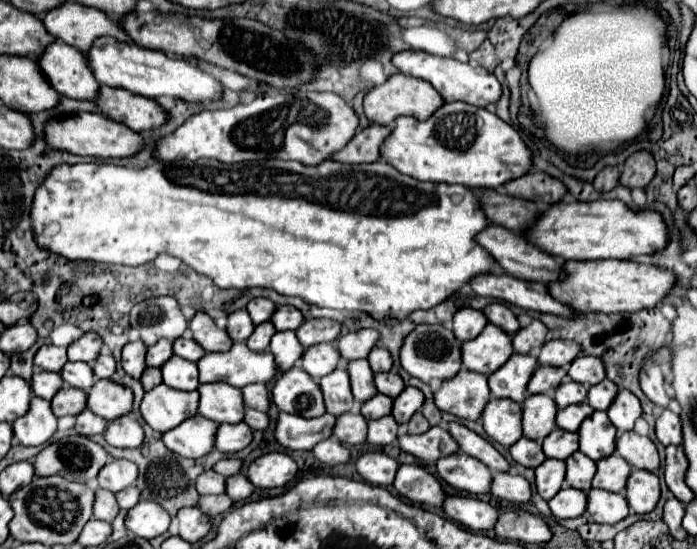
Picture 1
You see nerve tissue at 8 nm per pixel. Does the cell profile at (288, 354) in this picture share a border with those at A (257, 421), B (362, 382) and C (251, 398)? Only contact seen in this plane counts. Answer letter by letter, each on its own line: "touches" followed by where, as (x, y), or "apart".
A: apart
B: apart
C: apart

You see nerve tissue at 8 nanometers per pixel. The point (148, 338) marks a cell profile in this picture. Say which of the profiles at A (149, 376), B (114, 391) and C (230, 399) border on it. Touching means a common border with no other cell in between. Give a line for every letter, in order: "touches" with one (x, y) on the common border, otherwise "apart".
A: apart
B: apart
C: apart

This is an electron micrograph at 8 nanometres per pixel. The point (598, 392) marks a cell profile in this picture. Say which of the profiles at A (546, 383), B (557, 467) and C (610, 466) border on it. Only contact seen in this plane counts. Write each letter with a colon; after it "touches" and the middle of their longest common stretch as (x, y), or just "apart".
A: apart
B: apart
C: apart

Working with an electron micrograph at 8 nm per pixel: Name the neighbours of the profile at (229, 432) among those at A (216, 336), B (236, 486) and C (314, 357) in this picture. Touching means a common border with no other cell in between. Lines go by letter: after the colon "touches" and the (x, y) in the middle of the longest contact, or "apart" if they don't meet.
A: apart
B: apart
C: apart

